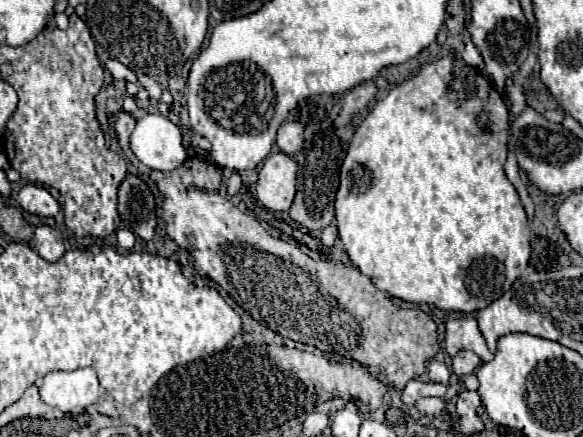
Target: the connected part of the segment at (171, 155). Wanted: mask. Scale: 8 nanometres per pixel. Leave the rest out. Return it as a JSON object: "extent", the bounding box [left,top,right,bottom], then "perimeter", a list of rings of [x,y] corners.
{"extent":[130,114,188,172],"perimeter":[[[146,114],[138,120],[130,136],[130,148],[144,166],[160,172],[176,170],[188,158],[180,126],[162,114]]]}

